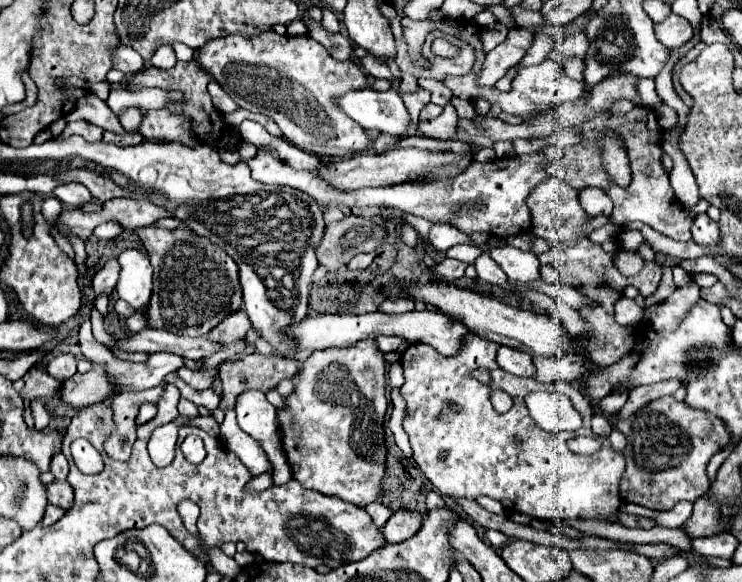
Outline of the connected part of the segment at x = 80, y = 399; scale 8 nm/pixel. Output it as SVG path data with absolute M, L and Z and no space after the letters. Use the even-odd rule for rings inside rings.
M98 364L88 374L76 374L74 378L64 380L62 390L60 390L62 400L78 408L96 404L108 398L108 394L112 394L112 384L108 382L106 372Z

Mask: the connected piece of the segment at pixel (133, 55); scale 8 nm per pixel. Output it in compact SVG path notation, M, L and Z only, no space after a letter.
M124 44L116 46L116 52L112 54L112 64L114 64L114 70L120 70L128 76L136 74L138 70L144 70L142 56L136 50L132 50L130 46L124 46Z

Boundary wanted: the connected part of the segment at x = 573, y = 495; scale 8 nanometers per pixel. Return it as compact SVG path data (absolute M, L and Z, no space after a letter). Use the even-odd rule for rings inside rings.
M466 336L464 350L454 358L444 358L442 354L436 354L432 346L426 344L410 344L408 350L400 356L400 364L404 368L404 386L400 388L400 394L406 402L406 414L404 414L404 430L410 438L412 450L414 450L414 462L418 464L424 478L428 478L440 494L454 496L454 498L470 498L476 496L490 496L498 500L508 512L520 512L528 514L536 520L556 520L556 518L610 518L620 508L620 494L618 494L618 482L624 472L624 454L612 450L608 438L602 438L602 450L598 450L592 456L580 456L572 454L566 446L566 440L572 436L594 436L590 428L590 418L594 414L592 402L574 386L560 382L560 384L538 384L534 378L518 378L510 372L504 372L496 364L496 350L498 344L490 340L482 340L478 336ZM484 366L492 374L492 384L484 386L478 380L470 378L470 370ZM502 390L510 394L514 400L514 406L506 414L498 414L492 408L490 392ZM536 390L548 390L556 392L562 390L564 396L570 398L572 406L582 416L582 426L574 432L546 432L536 426L536 422L530 418L524 396ZM446 452L448 456L444 460L438 458L438 454Z

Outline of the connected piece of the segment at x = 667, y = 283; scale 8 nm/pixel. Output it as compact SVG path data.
M666 268L666 270L664 270L664 276L662 276L662 282L660 282L660 286L658 286L658 290L656 290L656 294L645 298L644 309L658 302L662 302L668 294L672 294L672 290L676 290L676 286L674 286L674 282L672 282L672 270Z

